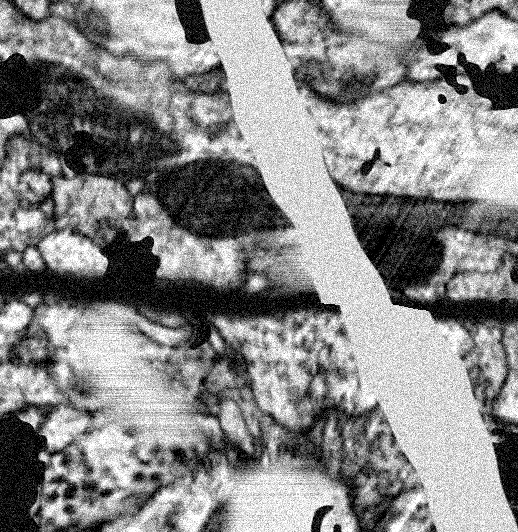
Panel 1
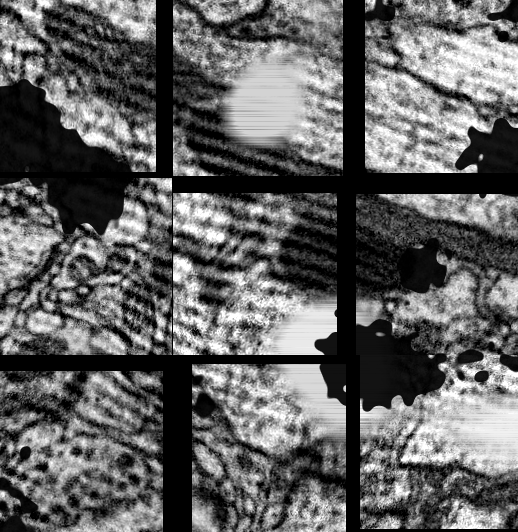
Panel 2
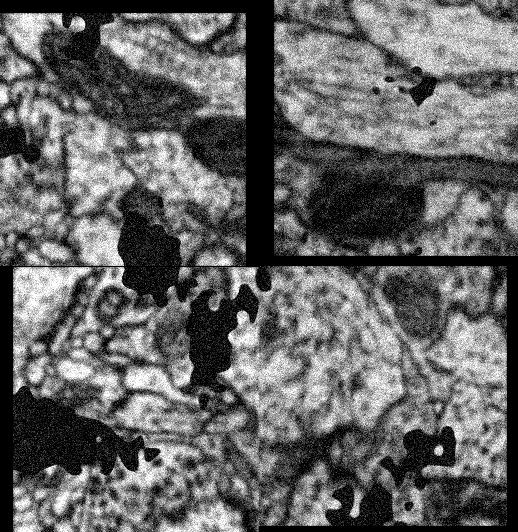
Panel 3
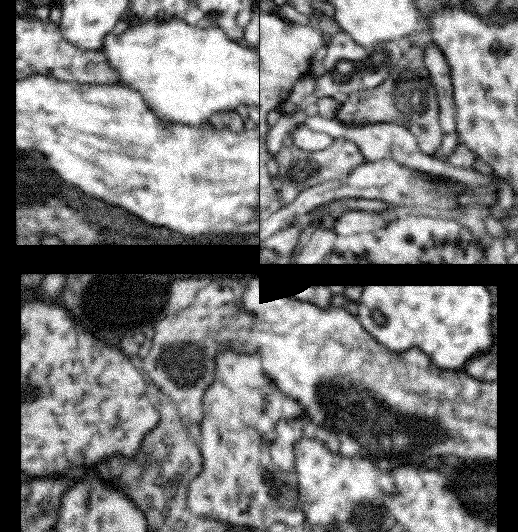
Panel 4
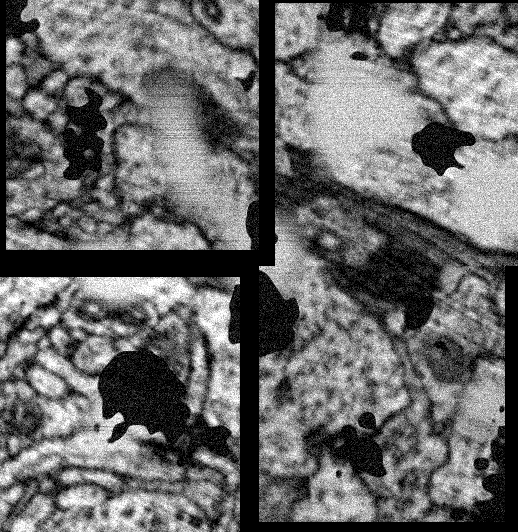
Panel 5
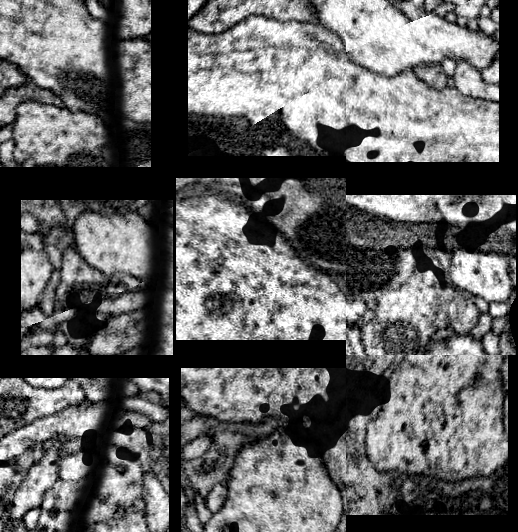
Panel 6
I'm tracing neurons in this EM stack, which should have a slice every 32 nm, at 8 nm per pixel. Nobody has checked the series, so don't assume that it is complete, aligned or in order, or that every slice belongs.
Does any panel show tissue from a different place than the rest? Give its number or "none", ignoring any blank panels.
none

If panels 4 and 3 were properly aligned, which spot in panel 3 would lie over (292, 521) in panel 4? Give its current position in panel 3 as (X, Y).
(55, 219)

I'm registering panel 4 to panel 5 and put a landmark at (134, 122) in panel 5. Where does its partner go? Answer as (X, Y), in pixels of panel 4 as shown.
(311, 436)

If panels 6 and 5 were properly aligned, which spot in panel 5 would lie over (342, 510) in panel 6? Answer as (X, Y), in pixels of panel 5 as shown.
(377, 515)

